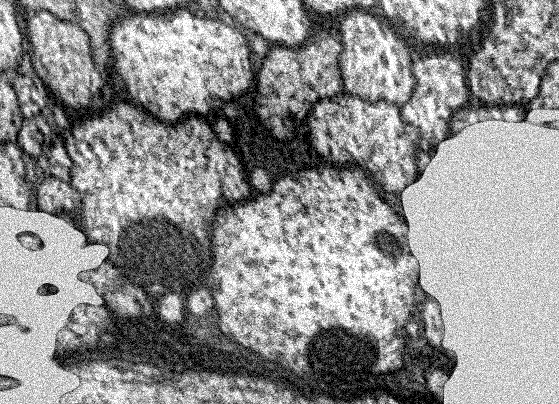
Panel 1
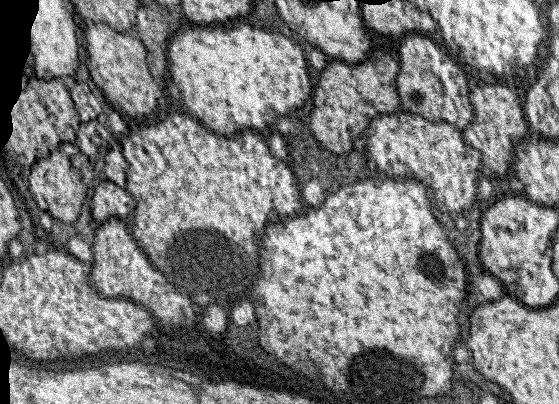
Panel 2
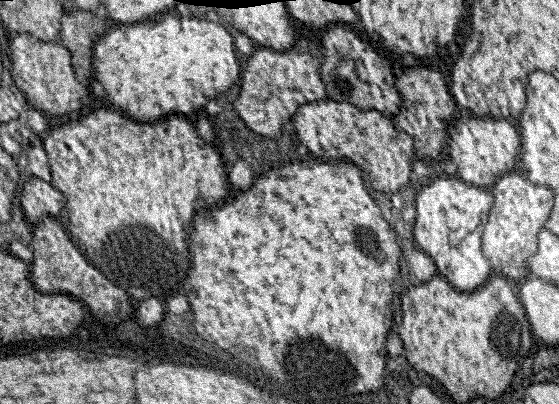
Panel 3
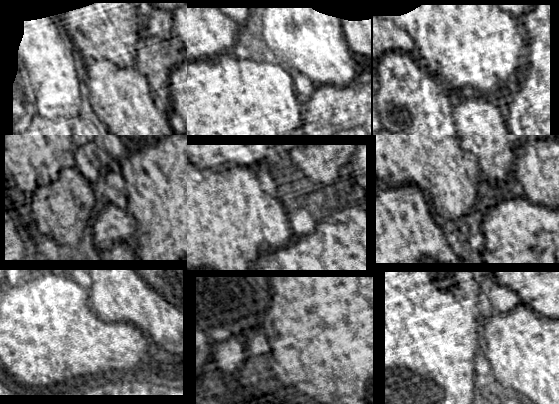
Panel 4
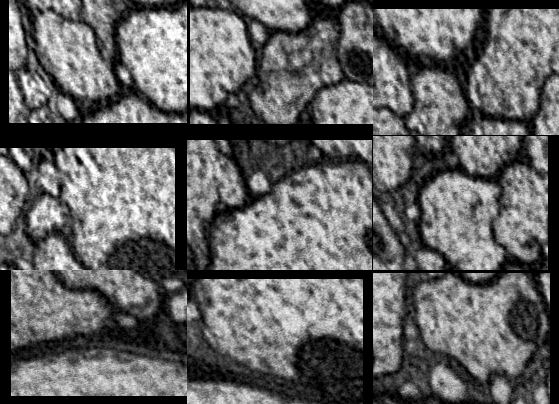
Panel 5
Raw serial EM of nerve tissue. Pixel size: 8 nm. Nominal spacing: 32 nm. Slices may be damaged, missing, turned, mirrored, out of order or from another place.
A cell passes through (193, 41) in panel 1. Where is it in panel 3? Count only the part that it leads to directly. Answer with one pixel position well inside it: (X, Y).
(160, 68)

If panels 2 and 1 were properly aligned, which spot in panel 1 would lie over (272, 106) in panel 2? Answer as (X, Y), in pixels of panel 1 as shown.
(217, 93)

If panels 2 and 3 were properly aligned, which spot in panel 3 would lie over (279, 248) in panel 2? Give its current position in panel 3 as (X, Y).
(208, 241)

